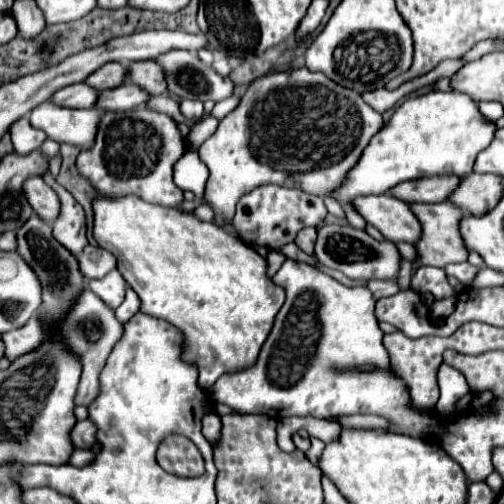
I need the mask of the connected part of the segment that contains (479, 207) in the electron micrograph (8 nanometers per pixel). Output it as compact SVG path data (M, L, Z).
M469 174L465 176L455 192L451 192L449 202L459 206L465 216L487 214L503 196L503 178L495 174Z

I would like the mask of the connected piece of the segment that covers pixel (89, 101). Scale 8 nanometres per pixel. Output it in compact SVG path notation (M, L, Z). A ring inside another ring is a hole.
M81 82L57 90L51 100L57 106L65 106L65 108L93 108L97 96L99 96L97 90L91 90L87 84Z

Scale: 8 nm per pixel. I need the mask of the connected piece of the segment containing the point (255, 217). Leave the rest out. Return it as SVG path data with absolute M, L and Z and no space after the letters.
M261 186L259 190L245 194L239 200L237 212L233 216L233 228L241 230L241 240L247 244L257 244L263 248L281 248L295 240L297 232L307 226L319 226L327 216L327 208L321 196L307 194L303 190L279 188L279 186Z

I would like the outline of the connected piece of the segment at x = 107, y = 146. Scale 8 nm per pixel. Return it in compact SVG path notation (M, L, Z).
M135 108L127 112L107 112L99 124L99 138L95 146L83 150L77 156L77 172L91 182L91 186L109 200L123 196L139 196L149 204L177 206L183 200L183 190L173 184L173 164L183 156L183 150L193 152L217 130L217 120L207 116L191 126L187 134L187 146L183 148L183 136L179 134L173 118L147 108Z

